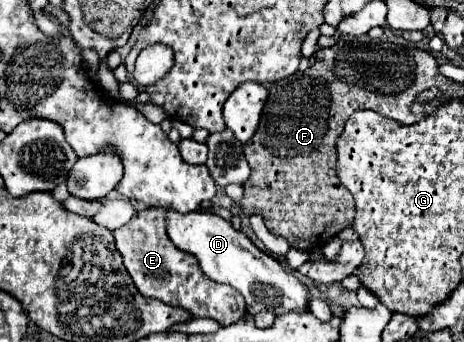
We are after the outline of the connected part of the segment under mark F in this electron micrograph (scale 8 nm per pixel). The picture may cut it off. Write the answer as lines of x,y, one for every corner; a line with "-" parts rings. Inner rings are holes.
339,39
333,47
317,49
315,63
309,69
305,69
303,73
295,71
291,79
281,79
279,83
273,83
273,87
269,89
259,131
255,131
251,143
245,145
245,157
251,167
251,175
243,183
245,195
239,201
241,213
245,217
255,213
263,215
267,229
273,235
283,237
295,249
315,251
323,247
325,241
339,235
345,227
351,227
355,217
353,195
341,185
335,173
335,143
345,127
347,117
351,117
357,109
373,109
379,115
385,115
387,119
393,119
401,125
413,125
425,119
433,109
437,109
437,105
413,103
415,95
433,87
441,91
443,79
447,77
439,73
437,59
431,53
421,51
417,47
403,47
381,41
359,43

